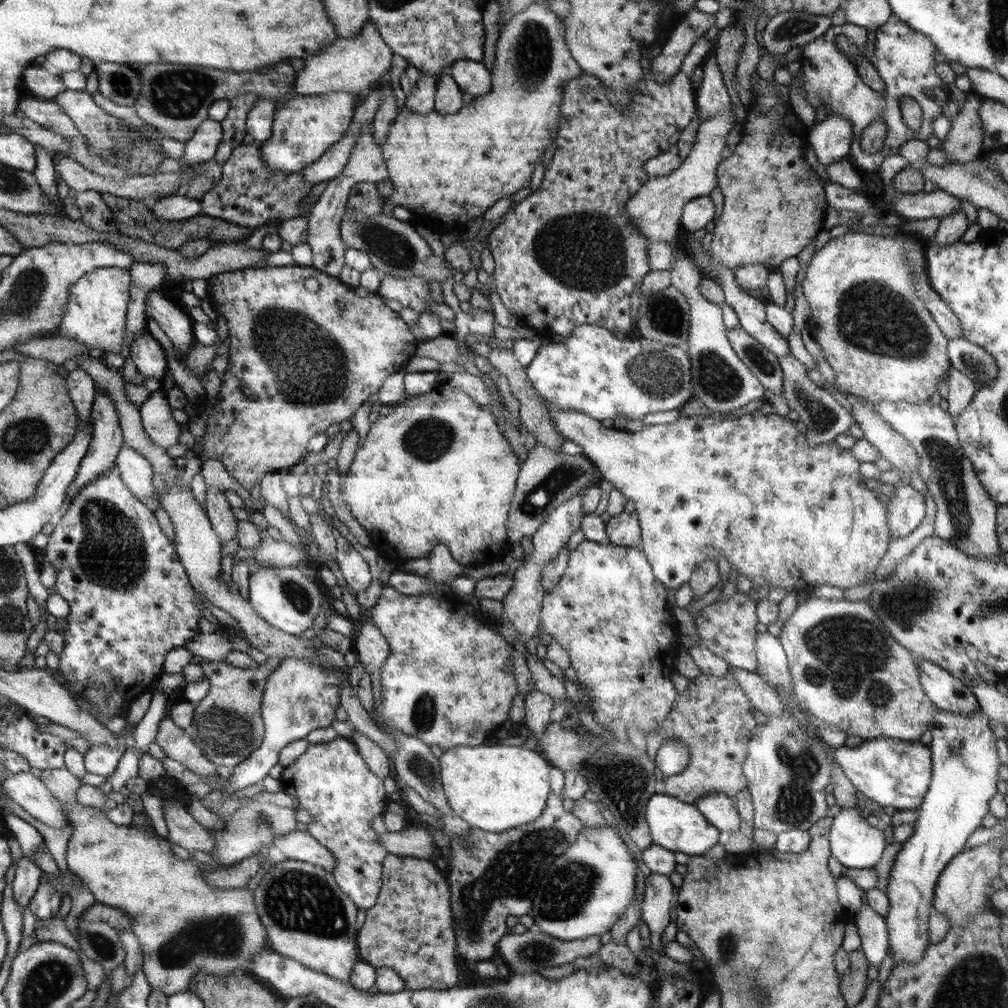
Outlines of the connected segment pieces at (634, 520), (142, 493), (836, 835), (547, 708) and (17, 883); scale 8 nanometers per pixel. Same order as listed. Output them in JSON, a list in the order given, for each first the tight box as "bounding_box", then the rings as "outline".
[{"bounding_box":[605,511,640,548],"outline":[[[622,511],[611,517],[605,522],[605,536],[612,545],[640,548],[640,523],[636,513]]]},{"bounding_box":[116,444,161,511],"outline":[[[124,444],[120,448],[116,461],[116,468],[121,471],[121,478],[125,482],[125,486],[133,492],[135,496],[150,510],[156,511],[161,507],[160,500],[156,499],[156,488],[152,486],[152,464],[133,449],[130,449]]]},{"bounding_box":[829,807,887,868],"outline":[[[859,807],[841,808],[833,816],[829,842],[831,855],[846,868],[874,868],[887,845],[884,832],[871,826]]]},{"bounding_box":[524,690,555,738],"outline":[[[536,690],[526,692],[524,700],[525,716],[524,724],[535,734],[535,737],[541,738],[551,723],[550,714],[555,706],[554,700],[546,694]]]},{"bounding_box":[11,856,43,910],"outline":[[[28,856],[21,857],[16,861],[16,871],[14,880],[11,883],[13,896],[18,907],[24,910],[29,907],[30,899],[36,894],[37,888],[43,877],[43,870],[32,862]]]}]

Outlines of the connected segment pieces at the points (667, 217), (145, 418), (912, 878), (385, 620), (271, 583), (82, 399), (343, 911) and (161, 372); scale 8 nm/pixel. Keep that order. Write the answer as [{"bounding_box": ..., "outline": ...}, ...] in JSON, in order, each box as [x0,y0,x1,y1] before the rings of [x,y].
[{"bounding_box":[626,102,743,242],"outline":[[[732,102],[734,115],[726,113],[713,116],[702,121],[699,126],[694,145],[684,161],[678,165],[678,169],[669,175],[661,177],[649,177],[640,187],[640,190],[626,203],[626,216],[630,216],[632,224],[639,228],[649,240],[658,242],[673,242],[680,236],[682,209],[690,199],[709,195],[717,187],[717,168],[723,159],[723,150],[727,147],[726,138],[735,124],[739,122],[743,113],[743,107]]]},{"bounding_box":[139,390,189,449],"outline":[[[163,390],[151,392],[150,398],[139,408],[142,428],[156,446],[164,449],[175,446],[178,437],[189,424],[179,424],[172,417],[173,410]]]},{"bounding_box":[885,711,1002,965],"outline":[[[940,711],[929,726],[930,734],[932,734],[932,741],[928,745],[932,761],[931,781],[922,804],[917,810],[919,817],[913,822],[914,832],[906,842],[903,842],[900,851],[895,856],[885,890],[890,902],[890,910],[885,917],[886,927],[888,927],[889,947],[895,965],[916,963],[924,957],[926,949],[930,947],[928,921],[938,877],[946,865],[965,850],[969,836],[977,828],[982,827],[982,819],[989,813],[989,802],[1002,787],[998,778],[998,766],[1001,763],[995,748],[997,736],[988,726],[990,719],[981,711],[974,712],[973,716]]]},{"bounding_box":[370,585,517,749],"outline":[[[385,585],[381,589],[380,596],[376,604],[370,608],[371,620],[373,620],[388,640],[391,653],[385,660],[385,664],[381,666],[381,687],[382,701],[380,705],[375,705],[371,712],[373,716],[390,725],[395,731],[402,731],[404,734],[421,738],[429,747],[432,744],[438,744],[442,749],[453,749],[457,746],[478,746],[486,740],[486,736],[504,722],[508,720],[512,700],[517,693],[517,680],[514,676],[514,665],[511,663],[511,646],[503,636],[498,636],[490,626],[484,624],[484,620],[470,616],[464,612],[463,604],[460,604],[461,598],[452,595],[452,600],[440,600],[434,595],[406,595],[400,591],[396,591],[392,586]]]},{"bounding_box":[249,563,320,635],"outline":[[[253,563],[254,571],[249,576],[249,603],[257,610],[257,613],[268,624],[287,632],[288,634],[299,635],[306,632],[315,621],[320,612],[320,590],[318,585],[309,579],[296,567],[290,568],[257,568]]]},{"bounding_box":[66,368,97,423],"outline":[[[78,368],[69,372],[66,382],[78,416],[80,416],[80,423],[84,423],[84,420],[90,419],[93,400],[96,398],[97,386],[94,379],[85,370]]]},{"bounding_box":[253,858,360,985],"outline":[[[286,858],[264,870],[253,892],[262,923],[269,932],[272,951],[296,959],[310,970],[353,985],[351,981],[360,951],[356,950],[356,912],[359,909],[338,887],[330,871]]]},{"bounding_box":[129,330,169,378],"outline":[[[148,330],[142,331],[129,344],[129,358],[145,376],[163,378],[169,374],[164,349]]]}]

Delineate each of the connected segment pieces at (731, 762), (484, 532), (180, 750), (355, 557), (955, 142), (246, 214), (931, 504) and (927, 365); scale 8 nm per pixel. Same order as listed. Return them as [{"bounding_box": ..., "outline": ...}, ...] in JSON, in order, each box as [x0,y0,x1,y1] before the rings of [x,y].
[{"bounding_box":[645,672,758,804],"outline":[[[730,672],[721,677],[700,673],[693,681],[689,680],[688,690],[678,696],[670,714],[659,722],[657,729],[645,736],[650,755],[669,738],[680,740],[689,750],[687,767],[680,774],[664,776],[663,782],[660,781],[664,784],[663,793],[686,804],[695,804],[706,794],[724,793],[734,797],[746,789],[748,781],[743,775],[743,762],[747,757],[747,740],[758,726],[752,709],[742,687]]]},{"bounding_box":[340,382,520,567],"outline":[[[438,382],[430,392],[400,401],[390,414],[372,423],[366,438],[358,442],[352,465],[341,477],[340,492],[356,520],[380,536],[378,548],[389,558],[428,558],[436,544],[445,544],[457,563],[472,567],[474,546],[491,562],[509,553],[506,523],[520,468],[493,412],[459,388]]]},{"bounding_box":[153,714,218,776],"outline":[[[168,714],[159,722],[153,742],[162,748],[167,757],[181,762],[188,770],[200,776],[218,776],[218,765],[206,758],[194,738],[178,726]]]},{"bounding_box":[335,532,373,593],"outline":[[[339,532],[336,533],[335,539],[337,544],[336,562],[347,586],[350,586],[356,593],[360,590],[366,590],[373,578],[368,562],[356,552],[354,545],[350,545],[350,542]]]},{"bounding_box":[942,92,984,163],"outline":[[[975,92],[967,95],[958,116],[952,118],[951,129],[942,140],[942,152],[949,162],[967,163],[976,161],[983,150],[983,130],[979,115],[984,98]]]},{"bounding_box":[199,142,313,228],"outline":[[[243,142],[233,150],[232,156],[228,161],[223,162],[221,167],[222,176],[220,180],[210,190],[206,191],[199,201],[203,204],[204,215],[211,215],[232,224],[255,228],[267,223],[270,224],[276,219],[282,222],[292,217],[300,217],[299,205],[303,204],[305,198],[308,198],[308,194],[312,193],[313,184],[305,181],[300,173],[268,168],[263,162],[257,143],[247,145]]]},{"bounding_box":[872,490,937,580],"outline":[[[928,490],[924,494],[924,502],[927,513],[924,517],[923,523],[908,536],[891,541],[889,544],[889,550],[882,558],[878,569],[872,574],[877,580],[886,578],[894,571],[894,567],[896,567],[904,557],[910,556],[911,552],[919,546],[919,543],[925,538],[934,535],[934,521],[937,508],[935,501],[932,499],[932,494]]]},{"bounding_box":[802,231,951,403],"outline":[[[848,231],[842,236],[831,238],[819,251],[813,254],[810,265],[802,281],[802,294],[810,305],[811,319],[808,326],[812,336],[820,343],[828,364],[833,368],[837,388],[846,393],[864,398],[872,403],[878,401],[890,402],[927,402],[930,396],[945,388],[945,379],[951,369],[947,353],[949,338],[942,332],[938,323],[933,319],[932,313],[926,308],[926,303],[917,295],[913,270],[905,259],[905,238],[894,236],[876,236],[864,232]]]}]

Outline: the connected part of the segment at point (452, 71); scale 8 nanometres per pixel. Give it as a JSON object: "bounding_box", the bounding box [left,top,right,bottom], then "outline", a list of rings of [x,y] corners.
{"bounding_box":[448,59,492,97],"outline":[[[458,59],[448,68],[448,73],[463,92],[469,92],[474,97],[492,89],[492,71],[488,63]]]}

